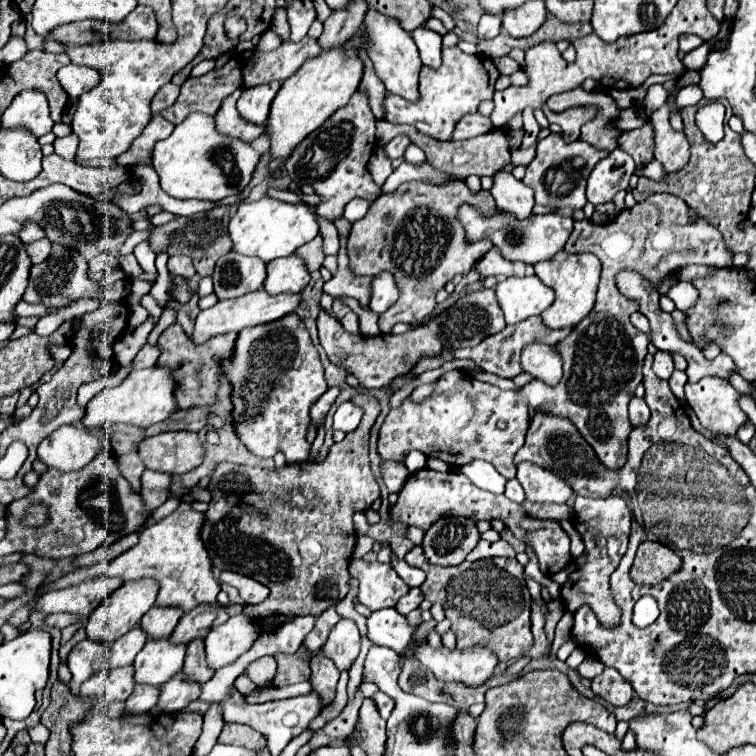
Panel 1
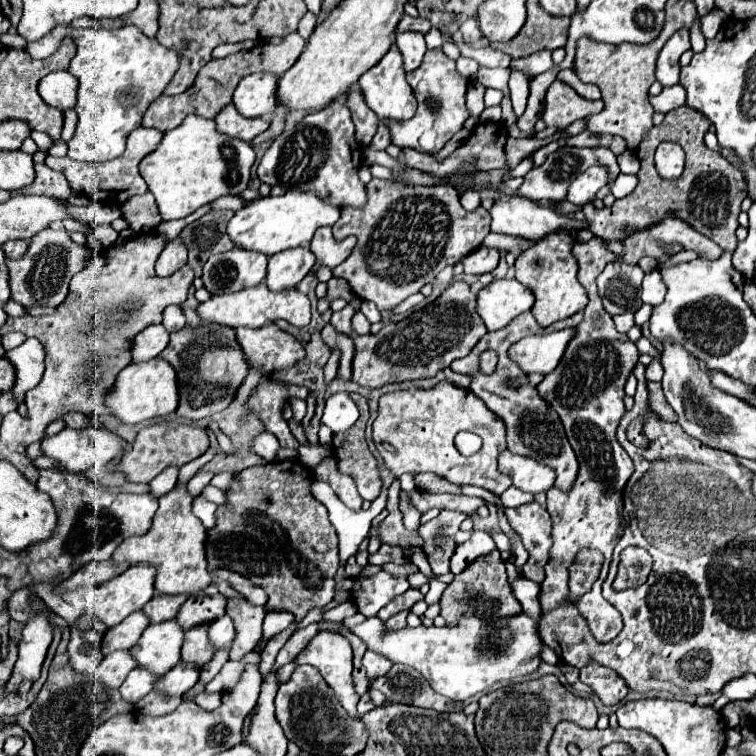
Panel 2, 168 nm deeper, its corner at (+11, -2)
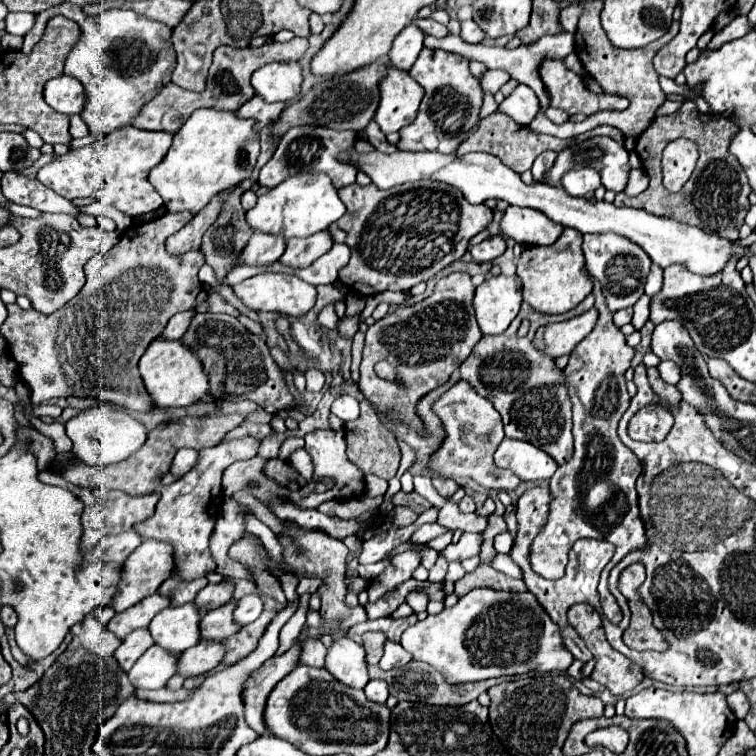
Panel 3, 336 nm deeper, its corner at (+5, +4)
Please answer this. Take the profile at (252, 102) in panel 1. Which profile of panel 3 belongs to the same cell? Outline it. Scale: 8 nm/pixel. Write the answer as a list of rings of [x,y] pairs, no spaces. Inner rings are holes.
[[[269,63],[257,69],[251,77],[255,93],[267,103],[291,101],[301,91],[301,65],[295,63]]]

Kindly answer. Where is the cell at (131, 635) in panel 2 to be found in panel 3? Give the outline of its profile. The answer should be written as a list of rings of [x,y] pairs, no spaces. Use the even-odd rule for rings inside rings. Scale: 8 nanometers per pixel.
[[[151,595],[143,601],[139,601],[137,605],[133,605],[131,609],[125,609],[121,613],[115,613],[115,617],[109,621],[107,629],[111,633],[115,633],[119,639],[125,639],[131,631],[141,629],[141,627],[149,627],[151,619],[165,607],[171,605],[171,599],[167,599],[165,595]]]

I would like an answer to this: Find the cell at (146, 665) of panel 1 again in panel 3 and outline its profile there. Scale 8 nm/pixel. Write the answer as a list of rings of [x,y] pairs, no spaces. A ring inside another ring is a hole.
[[[193,603],[167,607],[153,617],[149,631],[157,645],[165,647],[173,655],[181,655],[185,649],[199,643],[199,621],[201,613]]]

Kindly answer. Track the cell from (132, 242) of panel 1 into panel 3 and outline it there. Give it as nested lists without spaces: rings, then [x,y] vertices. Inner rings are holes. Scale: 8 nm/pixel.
[[[197,109],[183,127],[173,135],[173,145],[169,153],[165,155],[163,163],[159,163],[151,175],[151,185],[159,191],[163,203],[169,212],[191,211],[193,215],[201,211],[209,199],[229,187],[239,185],[243,179],[247,179],[255,167],[257,155],[259,155],[259,133],[253,129],[253,119],[241,119],[235,113],[229,111],[217,111],[217,109]]]

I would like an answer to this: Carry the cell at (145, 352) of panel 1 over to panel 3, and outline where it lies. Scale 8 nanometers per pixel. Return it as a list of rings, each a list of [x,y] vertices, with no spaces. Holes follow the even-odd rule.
[[[185,311],[185,313],[177,313],[169,319],[165,331],[163,331],[163,339],[181,339],[191,323],[191,319],[195,317],[195,311]]]

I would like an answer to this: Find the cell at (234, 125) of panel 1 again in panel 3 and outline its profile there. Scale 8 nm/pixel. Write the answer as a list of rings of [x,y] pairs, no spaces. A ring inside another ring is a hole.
[[[255,95],[237,111],[237,115],[243,119],[255,119],[257,121],[255,129],[261,131],[263,127],[275,123],[283,109],[285,109],[285,103],[267,103],[259,95]]]

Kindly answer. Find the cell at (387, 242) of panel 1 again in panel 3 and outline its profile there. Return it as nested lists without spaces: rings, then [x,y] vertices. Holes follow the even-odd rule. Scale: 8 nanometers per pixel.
[[[353,183],[341,187],[339,197],[347,207],[347,215],[339,223],[331,223],[329,233],[335,243],[345,243],[351,249],[351,259],[339,271],[339,281],[361,295],[409,291],[413,285],[435,277],[455,261],[455,249],[457,259],[461,259],[469,239],[493,219],[493,211],[487,205],[467,203],[459,189],[445,183],[433,187],[409,183],[385,191],[373,183],[367,187]]]

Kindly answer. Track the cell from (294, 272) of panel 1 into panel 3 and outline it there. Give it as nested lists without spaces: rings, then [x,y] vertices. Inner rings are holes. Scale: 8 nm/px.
[[[329,231],[311,235],[311,239],[289,239],[287,249],[281,255],[281,263],[289,267],[307,267],[321,255],[325,255],[333,245]]]

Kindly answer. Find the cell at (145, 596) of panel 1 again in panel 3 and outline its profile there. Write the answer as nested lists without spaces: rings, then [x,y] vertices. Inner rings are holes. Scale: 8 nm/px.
[[[145,539],[125,561],[123,565],[123,579],[119,583],[119,591],[115,595],[113,607],[115,611],[123,611],[133,607],[135,603],[139,603],[141,599],[157,593],[157,589],[161,587],[161,583],[175,571],[175,561],[173,561],[173,547],[169,543],[163,541],[155,541],[155,539]]]

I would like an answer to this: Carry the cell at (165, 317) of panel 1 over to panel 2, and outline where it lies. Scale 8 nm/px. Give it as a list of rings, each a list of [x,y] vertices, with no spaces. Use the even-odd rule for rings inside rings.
[[[170,305],[163,312],[162,325],[171,333],[182,329],[186,319],[180,306]]]

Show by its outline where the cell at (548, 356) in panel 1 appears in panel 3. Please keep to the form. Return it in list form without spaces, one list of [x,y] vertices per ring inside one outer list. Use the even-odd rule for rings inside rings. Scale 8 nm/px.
[[[593,307],[587,313],[577,315],[573,319],[543,325],[535,335],[535,347],[555,359],[561,355],[569,355],[577,347],[577,343],[581,343],[593,331],[597,315],[599,313]]]

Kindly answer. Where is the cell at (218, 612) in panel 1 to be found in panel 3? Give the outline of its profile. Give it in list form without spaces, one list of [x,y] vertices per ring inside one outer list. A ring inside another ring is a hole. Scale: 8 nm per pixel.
[[[221,581],[217,585],[207,585],[205,589],[199,591],[197,599],[195,599],[195,605],[201,613],[207,613],[211,609],[217,609],[225,603],[229,603],[233,599],[233,583],[231,581]]]

